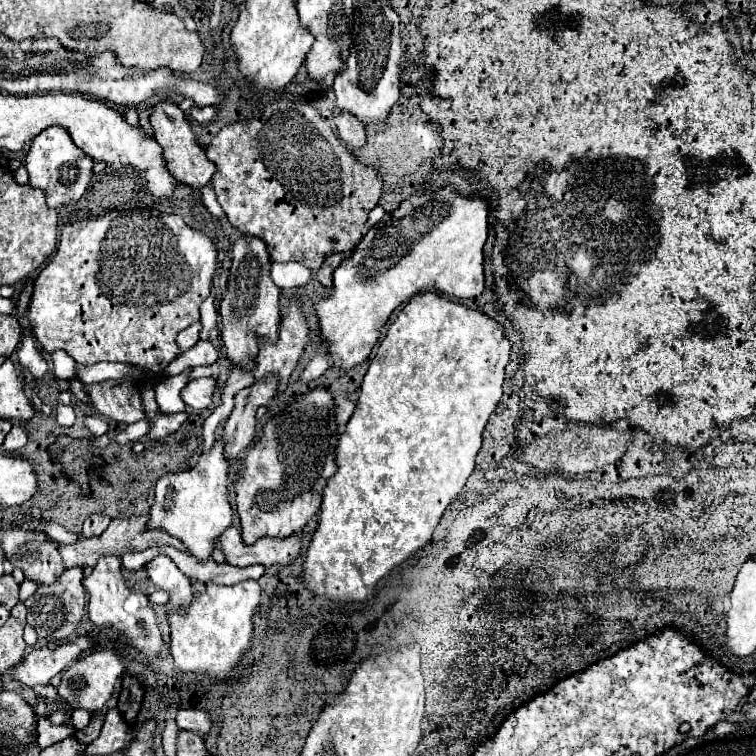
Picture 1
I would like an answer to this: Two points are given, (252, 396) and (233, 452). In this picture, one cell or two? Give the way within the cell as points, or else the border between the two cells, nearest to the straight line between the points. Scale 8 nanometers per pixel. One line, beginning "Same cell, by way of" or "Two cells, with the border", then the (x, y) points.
Same cell, by way of (243, 424)

